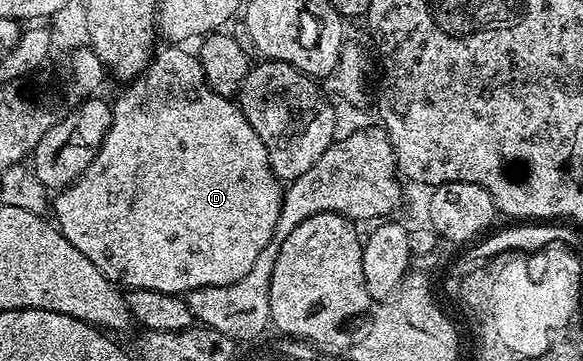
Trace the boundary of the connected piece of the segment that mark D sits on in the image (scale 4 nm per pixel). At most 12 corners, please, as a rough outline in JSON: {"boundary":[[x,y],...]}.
{"boundary":[[160,48],[51,199],[125,289],[247,277],[283,183]]}

